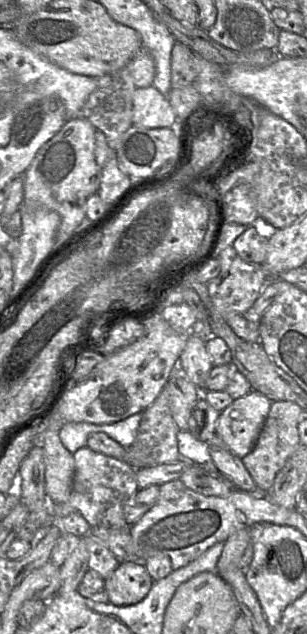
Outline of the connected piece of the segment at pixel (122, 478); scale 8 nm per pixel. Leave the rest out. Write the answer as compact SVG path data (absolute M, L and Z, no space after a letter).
M87 446L73 453L75 474L73 488L67 502L58 504L51 500L51 513L66 517L71 513L80 513L91 527L110 529L129 529L124 516L125 507L137 493L136 470L126 462L96 452Z

